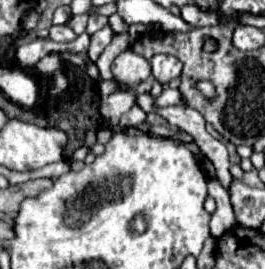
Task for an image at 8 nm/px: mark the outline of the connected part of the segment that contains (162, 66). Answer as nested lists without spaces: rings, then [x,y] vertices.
[[[157,54],[151,58],[151,68],[153,68],[153,76],[159,84],[169,84],[171,80],[181,76],[181,62],[175,56]]]

